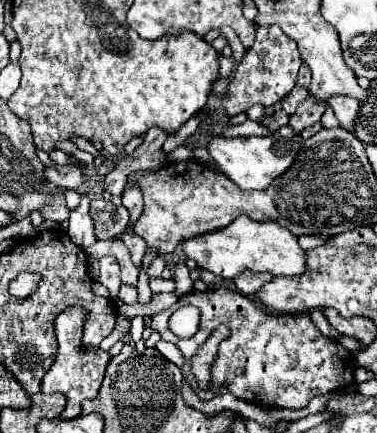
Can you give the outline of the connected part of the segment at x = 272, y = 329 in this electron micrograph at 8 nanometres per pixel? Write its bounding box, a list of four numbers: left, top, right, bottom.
[151,288,355,408]

